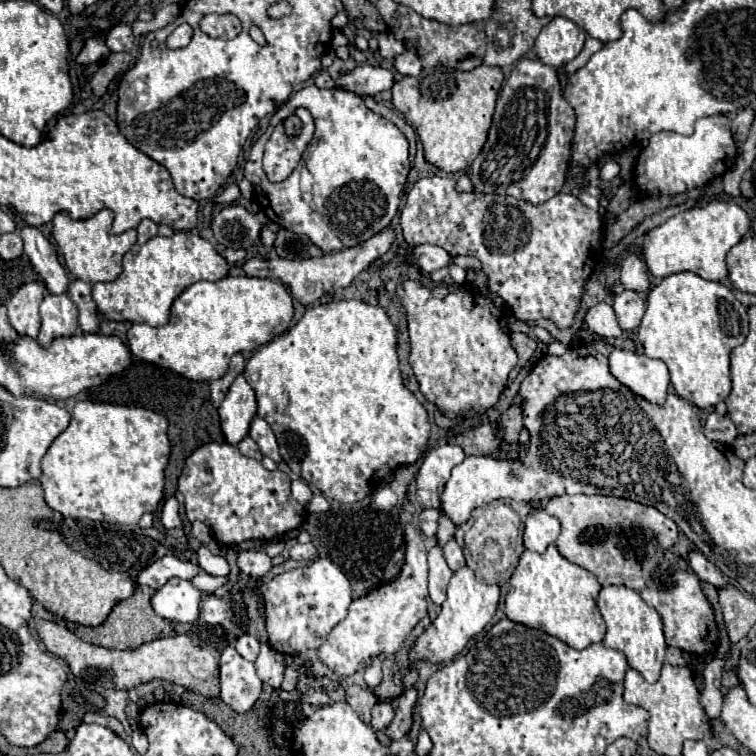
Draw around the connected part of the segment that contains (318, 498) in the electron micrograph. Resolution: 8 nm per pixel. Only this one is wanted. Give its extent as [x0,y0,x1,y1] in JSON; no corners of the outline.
[306,494,330,512]

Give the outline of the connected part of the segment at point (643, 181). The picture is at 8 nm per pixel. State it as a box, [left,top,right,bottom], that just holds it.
[634,114,736,196]

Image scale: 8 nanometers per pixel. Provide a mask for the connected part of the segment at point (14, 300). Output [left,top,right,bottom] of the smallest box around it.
[6,282,46,338]

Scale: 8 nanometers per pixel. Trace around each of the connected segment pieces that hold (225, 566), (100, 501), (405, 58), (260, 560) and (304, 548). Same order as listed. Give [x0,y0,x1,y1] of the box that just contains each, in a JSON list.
[[198,544,230,576],[40,402,170,524],[394,50,422,76],[238,550,272,576],[290,544,318,562]]

